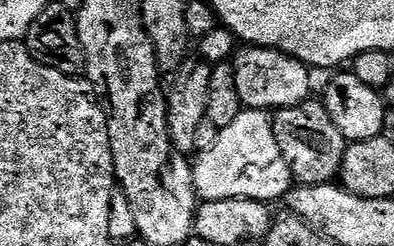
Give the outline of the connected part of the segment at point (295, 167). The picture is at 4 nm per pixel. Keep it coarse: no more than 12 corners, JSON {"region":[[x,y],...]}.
{"region":[[324,102],[273,115],[300,185],[340,176],[347,141]]}

